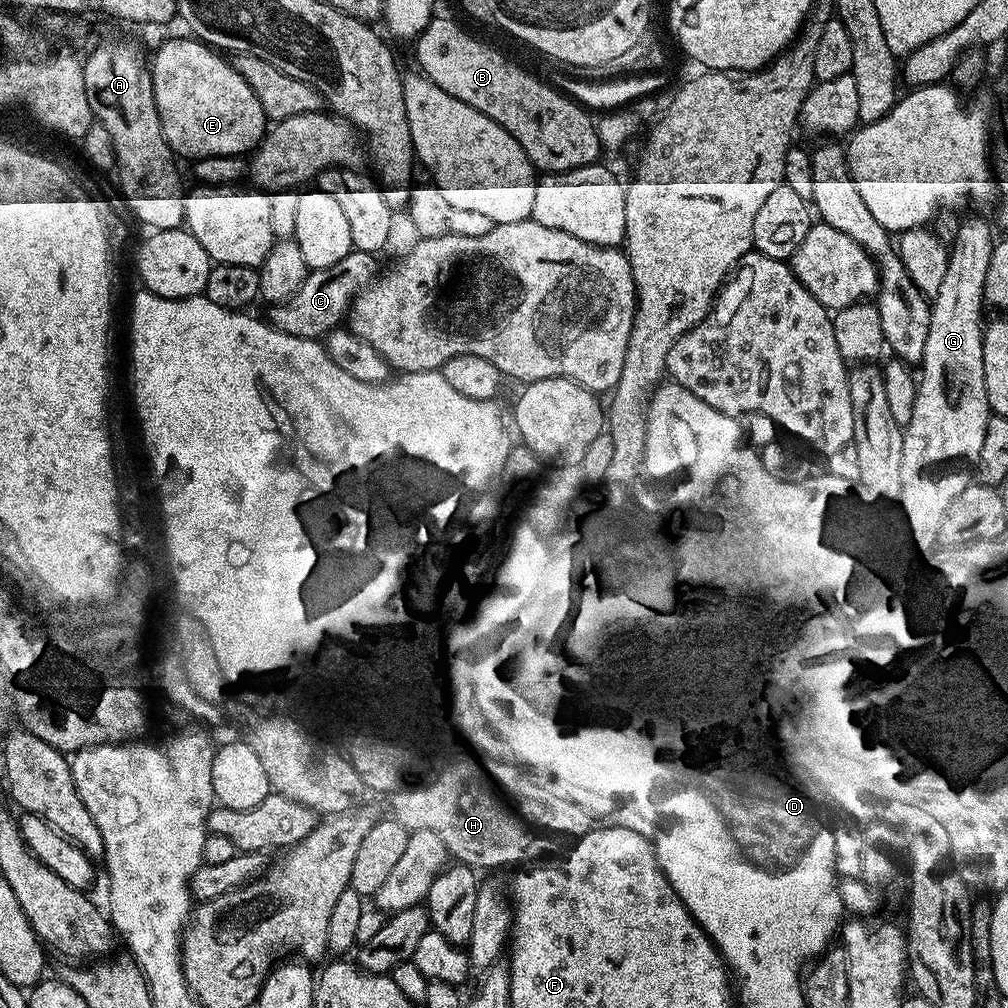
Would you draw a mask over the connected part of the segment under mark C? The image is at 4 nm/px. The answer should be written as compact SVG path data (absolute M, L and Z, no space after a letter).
M353 250L346 258L342 258L342 262L334 262L334 266L311 269L302 286L298 286L292 297L267 309L269 311L267 319L272 327L282 334L290 334L303 340L319 341L331 330L341 327L349 308L352 307L352 299L377 275L376 260L377 257L371 252Z

